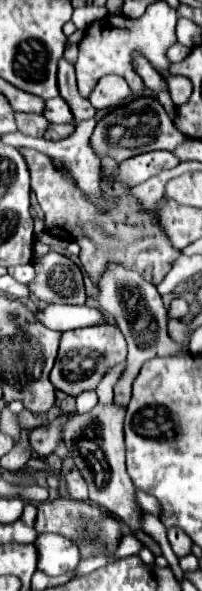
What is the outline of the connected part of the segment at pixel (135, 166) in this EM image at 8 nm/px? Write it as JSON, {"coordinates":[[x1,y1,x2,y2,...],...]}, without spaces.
{"coordinates":[[148,152,148,154,132,156,122,164,118,164,116,180,126,186,136,186,156,176,164,168,174,168,176,164,180,164,180,160,172,152]]}

